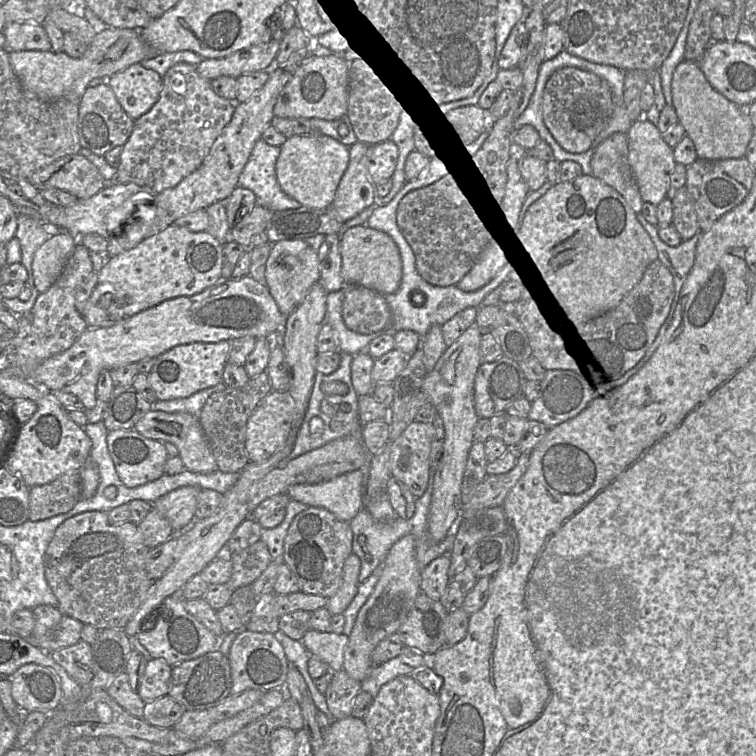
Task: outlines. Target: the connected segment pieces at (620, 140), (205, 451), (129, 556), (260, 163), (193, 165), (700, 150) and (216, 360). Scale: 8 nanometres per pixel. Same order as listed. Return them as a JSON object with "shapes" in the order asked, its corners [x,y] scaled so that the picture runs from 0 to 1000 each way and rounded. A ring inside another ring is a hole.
{"shapes":[[[[829,176],[810,177],[787,197],[782,231],[812,249],[841,282],[848,282],[852,265],[832,217],[831,204]]],[[[198,542],[179,561],[177,567],[193,579],[230,587],[246,622],[259,626],[290,622],[263,553],[250,546]]],[[[131,676],[111,677],[86,688],[75,697],[58,733],[58,762],[77,794],[75,806],[82,813],[122,827],[130,833],[163,833],[204,770],[193,755],[196,729],[183,694],[172,689],[148,694],[143,679]]],[[[344,183],[339,187],[315,237],[315,246],[335,253],[339,271],[361,280],[393,276],[399,272],[378,258],[366,239],[365,214],[369,204],[370,193],[358,193]]],[[[235,83],[216,101],[216,115],[209,134],[190,152],[177,159],[176,173],[163,193],[155,221],[155,242],[177,242],[196,247],[206,257],[235,245],[265,221],[295,169],[307,157],[311,135],[288,127],[279,108],[263,99],[258,87]]],[[[903,78],[893,90],[889,110],[890,143],[899,163],[918,189],[922,210],[958,212],[985,208],[988,193],[999,175],[987,143],[963,132],[946,119],[923,82]]],[[[295,450],[287,454],[257,452],[235,456],[204,474],[204,483],[196,497],[197,507],[208,528],[246,526],[295,504],[295,491],[307,459],[306,451]]]]}

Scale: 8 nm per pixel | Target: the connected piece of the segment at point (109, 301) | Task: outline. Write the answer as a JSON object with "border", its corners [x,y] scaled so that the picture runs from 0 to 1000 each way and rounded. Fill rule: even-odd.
{"border":[[[130,374],[114,402],[110,419],[116,434],[144,433],[161,425],[144,374]]]}

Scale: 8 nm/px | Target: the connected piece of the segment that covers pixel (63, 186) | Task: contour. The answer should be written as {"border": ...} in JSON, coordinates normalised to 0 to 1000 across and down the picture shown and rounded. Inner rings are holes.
{"border":[[[106,202],[79,209],[36,238],[52,253],[75,249],[103,263],[120,262],[140,246],[130,222]]]}

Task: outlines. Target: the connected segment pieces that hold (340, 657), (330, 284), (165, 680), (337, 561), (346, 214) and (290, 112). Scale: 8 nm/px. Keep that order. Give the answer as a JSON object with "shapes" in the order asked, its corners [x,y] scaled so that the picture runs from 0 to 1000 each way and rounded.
{"shapes":[[[[409,832],[399,847],[411,868],[429,874],[440,889],[455,884],[455,864],[460,849],[462,841],[456,839],[414,832]]],[[[446,310],[431,311],[419,336],[425,361],[422,373],[427,381],[433,388],[454,382],[456,374],[451,364],[452,341],[448,312]]],[[[201,870],[193,878],[183,919],[190,930],[222,919],[228,881],[218,874]]],[[[409,669],[390,683],[376,714],[374,743],[392,763],[399,783],[439,790],[454,770],[454,750],[466,731],[467,704],[463,692],[448,688],[440,679],[426,671]]],[[[478,188],[462,194],[462,217],[439,267],[439,276],[454,294],[467,290],[496,269],[497,247],[487,229],[488,194]]],[[[406,73],[372,119],[362,139],[362,153],[435,160],[456,153],[460,138],[460,89],[460,81],[454,73]]]]}

